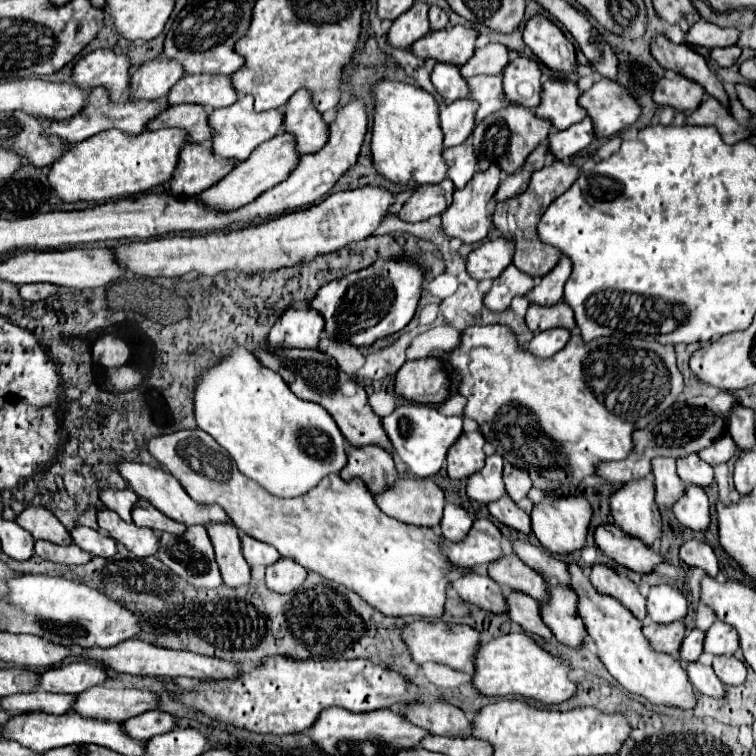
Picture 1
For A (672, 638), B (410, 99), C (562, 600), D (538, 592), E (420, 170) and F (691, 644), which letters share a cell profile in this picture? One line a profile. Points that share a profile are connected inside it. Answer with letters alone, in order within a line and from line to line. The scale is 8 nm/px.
A
B E
C
D
F

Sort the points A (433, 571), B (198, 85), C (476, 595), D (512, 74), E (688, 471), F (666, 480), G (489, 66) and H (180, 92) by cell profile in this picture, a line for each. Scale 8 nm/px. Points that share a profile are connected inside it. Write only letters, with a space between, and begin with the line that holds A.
A
B H
C
D
E
F
G

